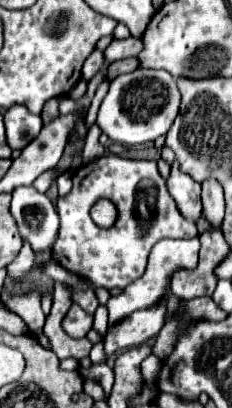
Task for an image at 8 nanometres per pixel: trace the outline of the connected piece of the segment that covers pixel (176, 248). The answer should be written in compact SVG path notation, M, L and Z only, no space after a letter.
M164 238L158 244L154 244L154 248L150 252L150 258L148 258L146 272L138 280L134 280L130 286L126 286L120 296L112 296L108 300L108 304L106 304L106 308L108 308L108 324L118 324L118 320L124 320L126 316L130 316L130 312L136 312L136 310L142 310L142 308L152 308L154 304L160 304L160 302L166 302L166 322L168 320L176 320L176 314L184 312L184 308L182 308L184 300L178 298L170 290L170 280L172 280L172 274L178 272L178 270L196 268L196 264L198 264L198 248L200 248L198 238L192 238L192 240Z

